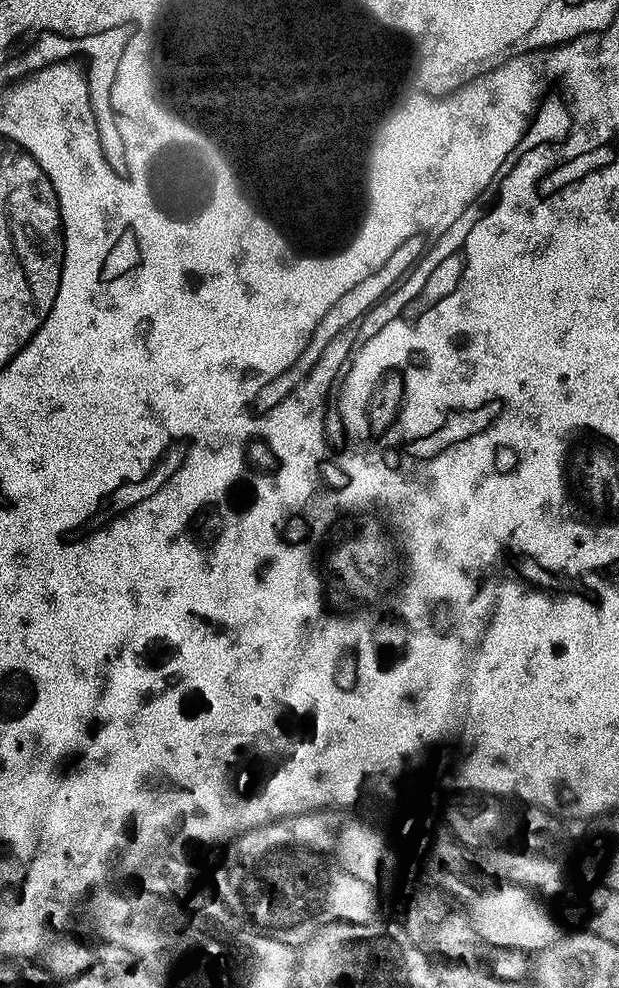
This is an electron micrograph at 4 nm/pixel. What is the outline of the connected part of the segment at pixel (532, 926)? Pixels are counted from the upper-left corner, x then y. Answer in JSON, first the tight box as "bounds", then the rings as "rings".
{"bounds":[470,882,560,954],"rings":[[[500,882],[497,885],[497,888],[488,888],[485,892],[478,893],[470,902],[470,909],[476,916],[483,935],[489,941],[492,939],[493,945],[502,948],[518,947],[539,954],[560,939],[560,924],[552,917],[551,910],[544,905],[547,903],[539,895],[521,888],[519,884]]]}

